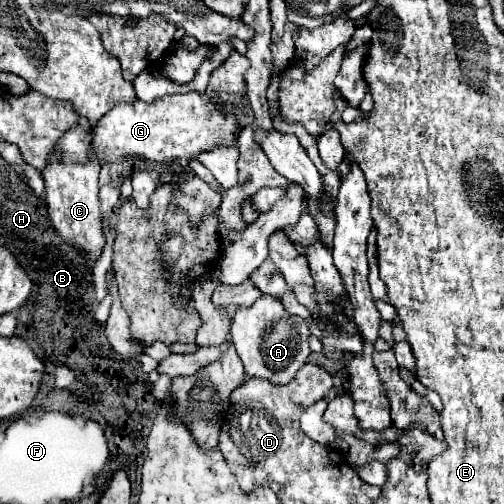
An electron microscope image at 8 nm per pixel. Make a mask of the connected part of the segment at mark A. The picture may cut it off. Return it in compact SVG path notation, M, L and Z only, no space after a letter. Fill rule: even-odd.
M262 296L250 308L236 308L232 320L232 340L244 364L246 376L268 380L274 386L288 384L308 362L308 336L310 332L306 328L306 322L298 316L288 314L282 302L272 296Z

